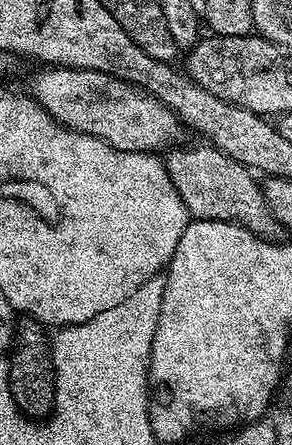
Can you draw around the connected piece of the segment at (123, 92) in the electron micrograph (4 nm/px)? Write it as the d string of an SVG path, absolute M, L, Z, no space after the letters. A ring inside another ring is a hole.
M42 68L34 78L32 97L61 126L90 134L124 152L158 152L161 146L177 143L180 121L159 98L111 74L95 70ZM175 141L175 142L174 142ZM169 142L174 142L170 143Z

